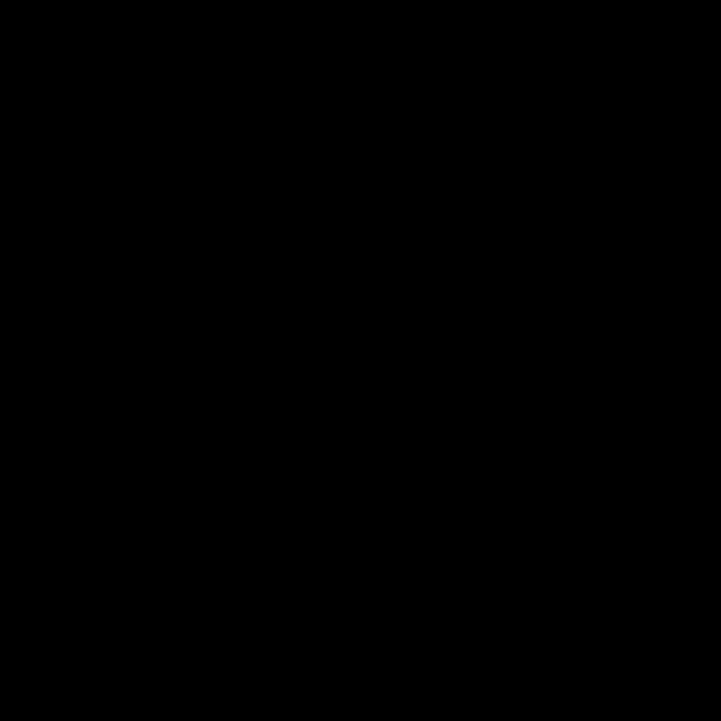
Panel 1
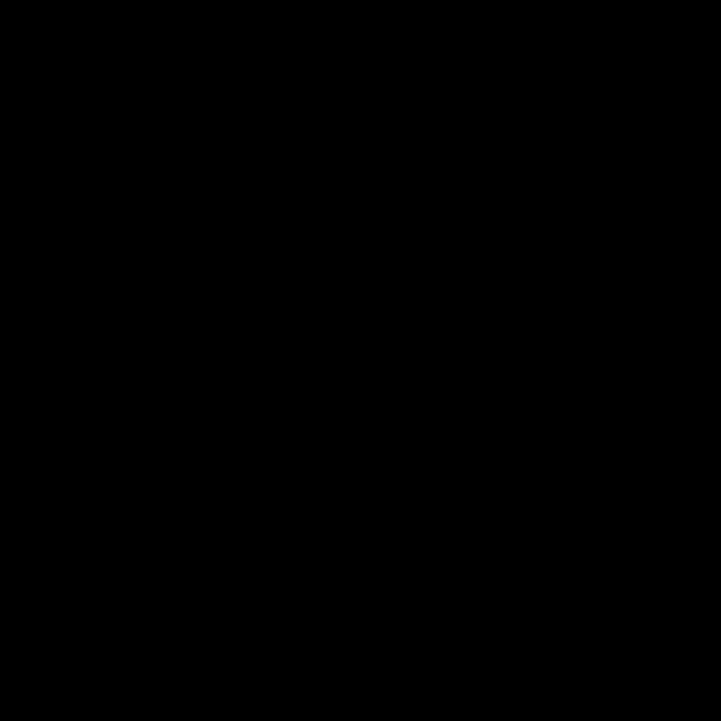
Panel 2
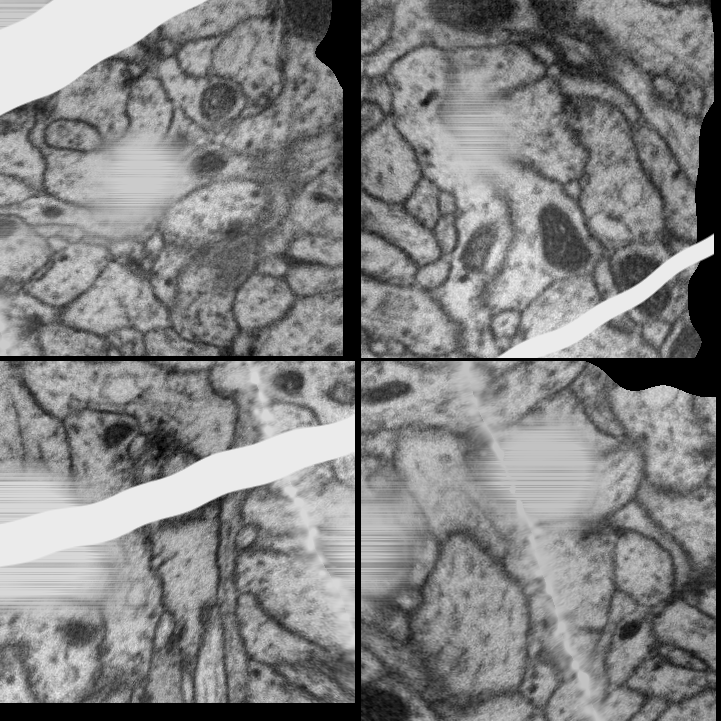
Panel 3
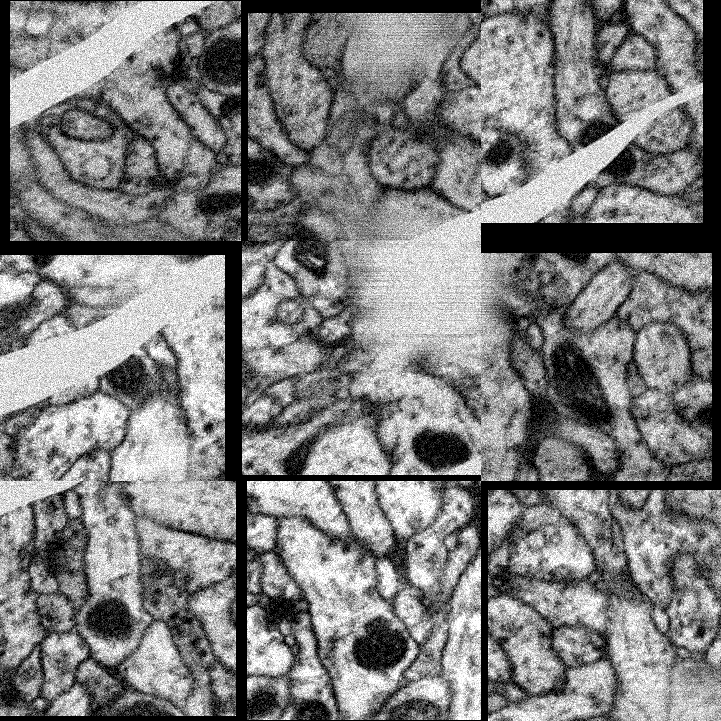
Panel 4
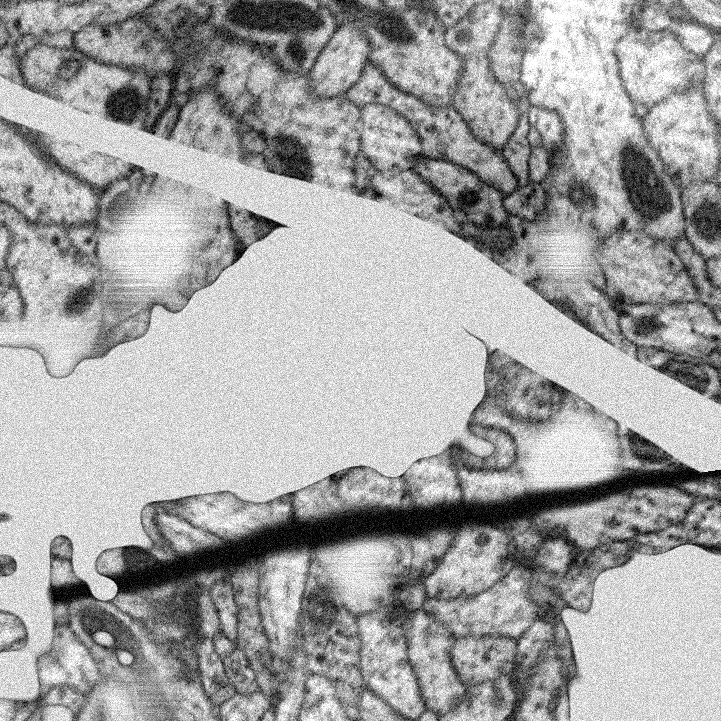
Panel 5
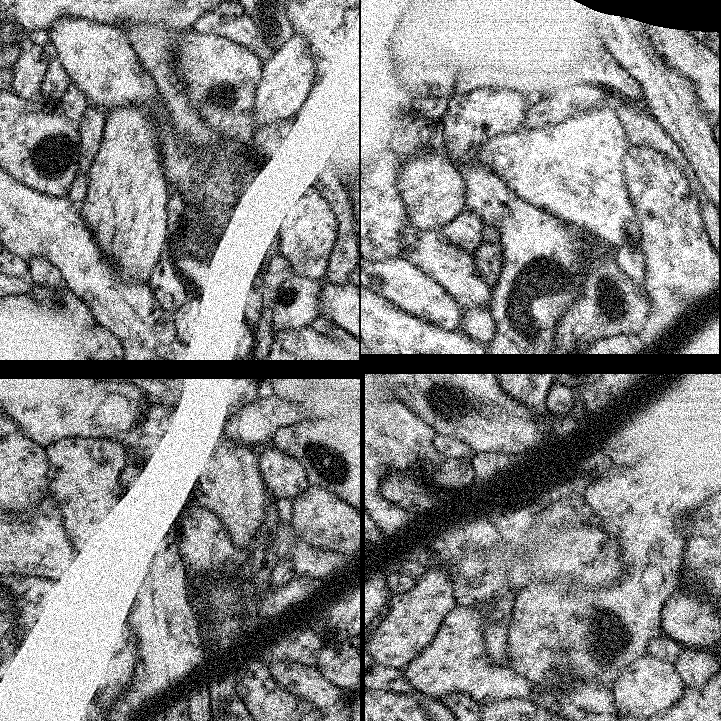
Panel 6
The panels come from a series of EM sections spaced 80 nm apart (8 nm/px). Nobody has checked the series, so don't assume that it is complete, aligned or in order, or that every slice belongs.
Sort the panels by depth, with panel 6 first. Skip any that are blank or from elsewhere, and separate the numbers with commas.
6, 3, 5, 4

